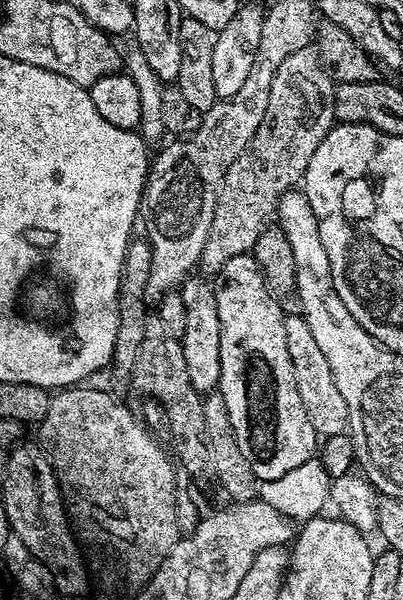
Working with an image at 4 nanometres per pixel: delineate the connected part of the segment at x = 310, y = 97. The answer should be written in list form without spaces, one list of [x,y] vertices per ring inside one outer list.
[[[309,45],[298,49],[298,53],[290,53],[290,57],[286,57],[286,61],[282,61],[282,65],[278,65],[278,69],[274,73],[274,81],[270,81],[270,101],[266,101],[266,117],[262,117],[262,125],[258,125],[258,129],[254,133],[254,137],[250,137],[246,149],[242,149],[242,153],[238,153],[238,157],[234,157],[234,161],[230,161],[230,169],[226,169],[226,177],[222,177],[222,185],[218,189],[218,197],[214,205],[214,217],[210,221],[210,233],[206,237],[206,249],[202,249],[202,257],[198,264],[201,272],[218,273],[222,269],[222,265],[226,265],[226,261],[230,261],[230,257],[247,255],[255,248],[258,237],[264,232],[265,227],[269,226],[270,220],[275,216],[276,203],[284,196],[286,191],[293,190],[303,180],[306,165],[310,165],[310,157],[314,157],[314,149],[318,149],[318,145],[322,145],[322,137],[326,137],[326,133],[330,133],[330,129],[337,122],[334,113],[335,92],[336,83],[333,76],[322,66],[315,46]]]

